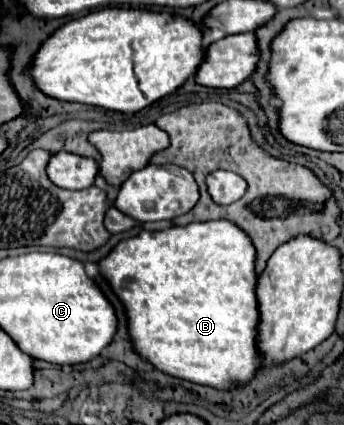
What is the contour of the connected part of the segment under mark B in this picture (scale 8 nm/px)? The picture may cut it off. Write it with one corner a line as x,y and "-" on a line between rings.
210,220
158,232
142,230
132,238
120,240
98,266
102,278
126,310
128,336
136,354
168,376
226,390
228,382
252,380
262,364
260,352
256,350
258,308
254,260
256,250
240,228
228,220

